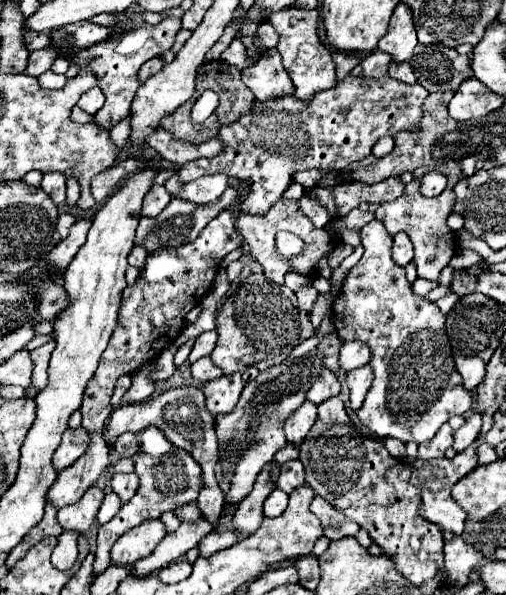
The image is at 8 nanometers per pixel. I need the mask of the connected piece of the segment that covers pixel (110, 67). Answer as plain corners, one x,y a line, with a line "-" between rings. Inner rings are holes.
165,17
157,25
143,23
137,29
129,29
125,33
119,33
117,37
109,37
109,39
97,43
97,45
81,49
73,57
67,57
71,65
79,65
79,69
87,69
99,79
99,87
105,95
105,105
95,115
97,125
101,125
105,129
113,129
123,117
129,115
131,101
133,101
133,97
135,97
135,93
141,85
137,81
137,73
139,73
141,65
145,61
153,59
153,57
159,57
163,51
171,49
179,29
181,29
181,19
179,17

